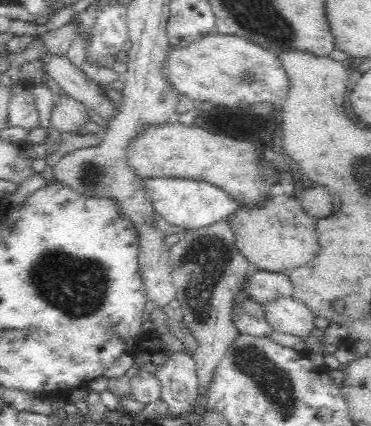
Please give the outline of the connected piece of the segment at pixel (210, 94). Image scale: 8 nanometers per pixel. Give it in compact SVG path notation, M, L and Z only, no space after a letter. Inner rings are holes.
M212 32L188 44L170 45L165 62L162 64L161 75L175 91L195 100L197 105L200 102L212 102L212 106L219 104L228 107L250 107L256 102L270 102L280 107L287 95L287 78L281 62L273 52L254 44L254 41L218 32Z

